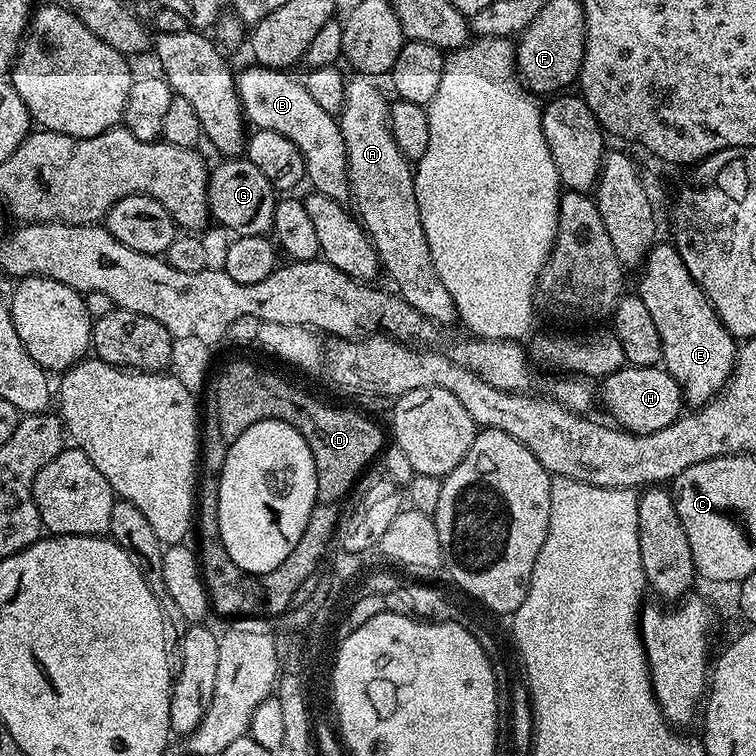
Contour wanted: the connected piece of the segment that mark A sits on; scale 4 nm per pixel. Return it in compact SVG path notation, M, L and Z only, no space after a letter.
M353 75L348 80L346 86L346 98L344 99L344 111L339 113L338 123L340 133L342 134L342 142L346 146L346 158L348 159L348 190L350 193L351 203L356 203L354 207L355 215L358 217L361 224L364 225L364 230L368 234L369 240L376 248L376 252L380 256L380 267L392 279L391 287L395 289L402 299L410 306L414 306L414 310L421 312L426 320L431 320L437 326L443 324L456 324L458 317L456 307L454 306L454 298L450 298L450 290L446 290L446 285L442 283L442 278L438 278L438 270L434 270L434 258L430 258L430 242L426 242L426 230L422 230L422 214L418 214L418 198L414 198L414 168L407 158L402 154L402 150L398 150L398 142L394 142L394 134L390 130L390 118L388 117L388 109L390 107L389 97L384 97L380 93L380 88L377 81L373 77L367 75Z

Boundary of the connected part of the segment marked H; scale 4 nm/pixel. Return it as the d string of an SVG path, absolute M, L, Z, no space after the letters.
M623 366L609 376L603 377L598 388L598 400L604 403L604 408L613 416L615 423L625 432L654 434L654 430L666 430L685 411L686 404L682 399L682 389L676 379L664 367L633 368Z

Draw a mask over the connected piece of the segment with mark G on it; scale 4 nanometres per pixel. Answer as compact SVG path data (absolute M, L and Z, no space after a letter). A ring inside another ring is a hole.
M224 158L219 162L221 164L211 169L208 178L208 211L211 219L236 236L265 235L273 227L272 219L278 201L276 189L270 182L266 182L266 174L262 174L262 170L258 170L258 166L254 166L254 162L246 158Z

